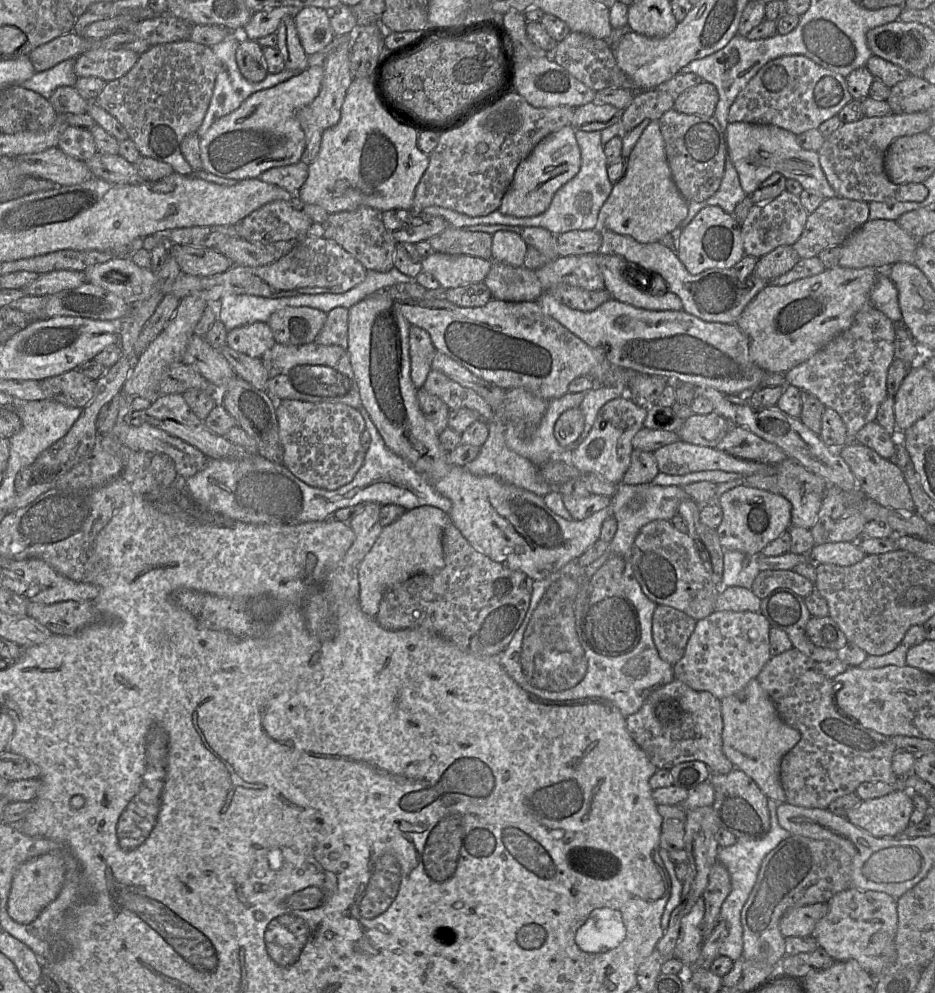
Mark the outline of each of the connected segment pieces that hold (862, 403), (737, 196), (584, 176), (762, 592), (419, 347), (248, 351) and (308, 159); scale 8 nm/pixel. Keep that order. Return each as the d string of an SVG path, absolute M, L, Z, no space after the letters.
M868 304L856 313L848 329L837 335L809 359L784 373L786 385L793 385L812 393L825 407L835 410L846 426L845 445L856 442L856 433L867 423L876 420L879 405L888 395L886 380L889 366L894 360L894 340L895 323Z
M727 152L725 172L719 189L705 201L688 202L688 214L681 222L680 227L685 228L697 213L707 206L719 206L728 214L733 215L736 205L746 196L747 194L740 185L738 173L733 165L729 153Z
M576 130L575 136L581 152L581 167L579 172L554 195L548 209L537 216L514 217L500 213L498 210L486 216L470 217L453 210L439 206L429 206L422 210L424 214L437 216L447 221L448 225L462 228L473 225L509 225L541 227L555 235L572 230L593 230L599 228L599 211L609 197L613 183L607 174L608 163L601 142L601 131Z
M765 570L756 576L751 590L762 600L778 588L790 589L805 598L814 590L814 584L793 570Z
M411 325L409 330L410 377L420 389L432 370L431 364L436 353L431 337L424 329Z
M254 322L236 327L227 333L226 345L254 358L262 358L275 344L267 322Z
M339 46L323 65L324 75L318 96L309 105L297 111L297 118L301 129L305 134L306 146L300 162L309 164L314 161L319 153L323 132L338 124L341 116L341 108L346 92L353 81L350 70L350 59L348 46Z

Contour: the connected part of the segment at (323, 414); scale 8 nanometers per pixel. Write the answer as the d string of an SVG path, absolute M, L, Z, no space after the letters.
M285 399L276 401L283 465L309 486L336 490L353 480L365 453L360 445L365 421L359 411L341 403L313 403Z

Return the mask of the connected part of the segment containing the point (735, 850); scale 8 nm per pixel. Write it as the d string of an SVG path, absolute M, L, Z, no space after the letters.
M768 798L768 808L770 812L770 829L767 835L759 840L738 839L731 846L718 847L717 861L722 863L728 870L731 880L731 891L724 900L718 921L723 920L728 927L728 936L719 946L720 955L728 956L733 961L738 960L743 952L743 928L741 924L741 910L747 901L758 876L761 864L765 856L775 849L782 841L789 838L791 833L782 828L777 818L777 807L781 802Z

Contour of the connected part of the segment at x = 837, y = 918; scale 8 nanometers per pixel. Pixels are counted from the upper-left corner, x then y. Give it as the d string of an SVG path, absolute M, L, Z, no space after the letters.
M849 887L836 893L827 905L826 915L817 922L811 936L835 961L856 960L872 976L885 976L899 970L893 967L897 956L895 936L898 928L897 904L894 898L884 892Z

